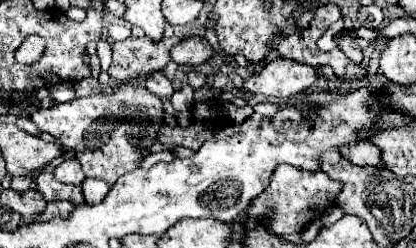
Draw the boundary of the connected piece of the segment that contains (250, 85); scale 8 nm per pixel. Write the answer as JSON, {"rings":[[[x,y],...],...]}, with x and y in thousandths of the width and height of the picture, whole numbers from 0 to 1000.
{"rings":[[[661,238],[642,254],[623,294],[584,327],[584,359],[627,375],[642,391],[690,399],[738,367],[762,327],[762,278],[700,238]]]}

